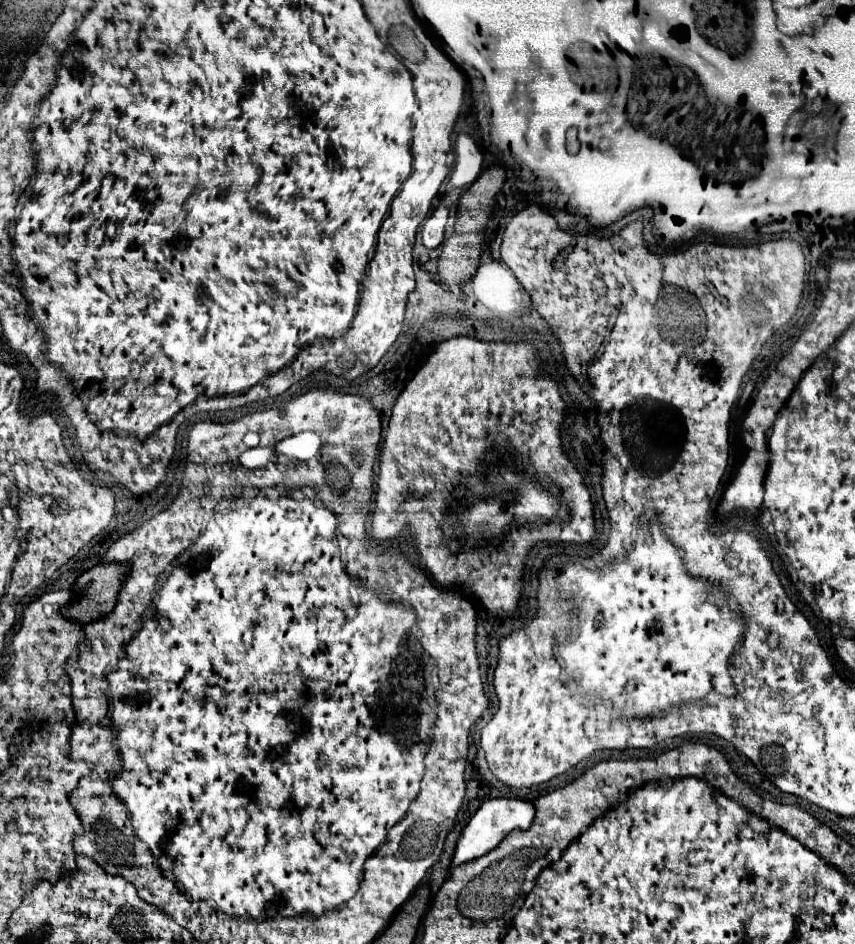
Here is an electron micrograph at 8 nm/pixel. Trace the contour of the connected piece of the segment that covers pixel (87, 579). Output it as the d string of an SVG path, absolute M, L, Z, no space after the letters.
M101 563L91 567L75 583L79 603L69 605L65 613L69 613L69 617L77 617L81 623L91 623L93 619L101 619L103 615L111 613L111 609L117 605L127 573L129 563Z

